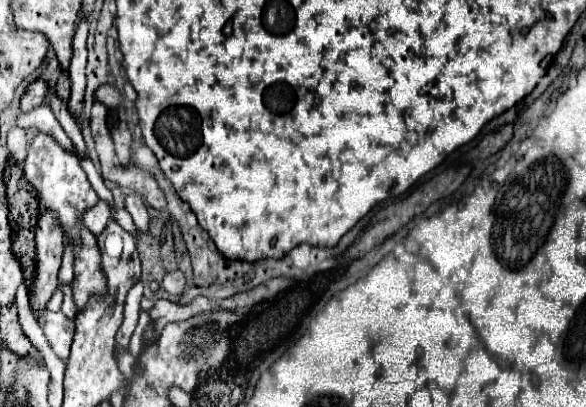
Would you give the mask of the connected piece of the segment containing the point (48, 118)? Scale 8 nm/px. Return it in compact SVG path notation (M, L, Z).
M38 106L34 112L28 112L28 114L22 114L18 116L18 126L22 128L28 128L28 126L36 126L38 132L48 132L52 134L52 138L66 150L70 150L72 154L76 154L76 148L72 144L72 140L66 136L66 132L62 130L62 126L58 124L54 112L48 108L48 106Z

